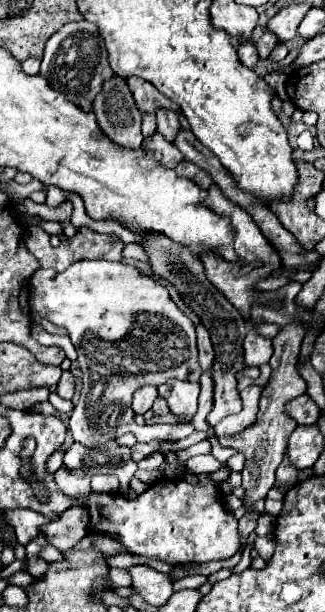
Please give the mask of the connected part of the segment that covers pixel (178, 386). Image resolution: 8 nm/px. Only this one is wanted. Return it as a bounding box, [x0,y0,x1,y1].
[158,380,200,424]

